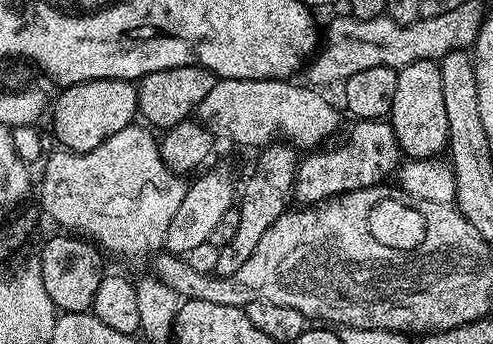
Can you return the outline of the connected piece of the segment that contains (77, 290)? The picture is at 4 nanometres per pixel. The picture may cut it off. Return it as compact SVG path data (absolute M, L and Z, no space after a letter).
M77 236L63 237L67 238L51 238L44 244L37 265L41 272L41 280L45 284L45 292L49 292L49 300L53 300L56 311L82 314L90 311L95 305L97 288L105 277L104 255L90 241Z

